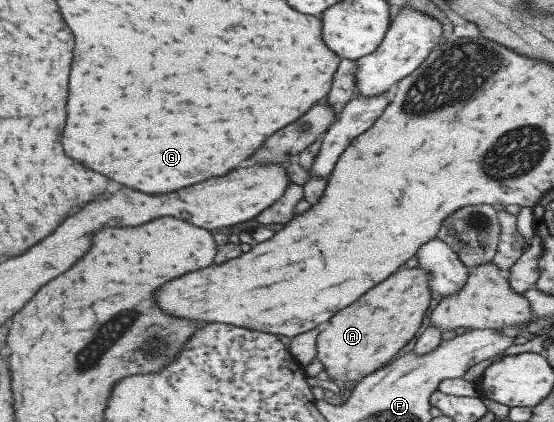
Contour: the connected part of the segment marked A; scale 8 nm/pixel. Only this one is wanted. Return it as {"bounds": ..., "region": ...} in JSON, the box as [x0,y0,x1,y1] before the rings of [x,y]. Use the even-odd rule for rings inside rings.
{"bounds":[317,267,432,382],"region":[[[424,267],[402,268],[392,278],[369,290],[354,305],[338,312],[317,338],[317,358],[323,363],[324,372],[335,382],[359,382],[364,377],[380,370],[412,340],[420,324],[432,306],[430,271]]]}

